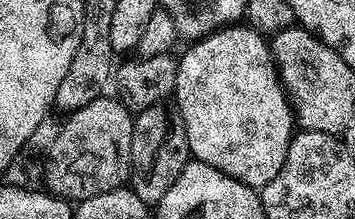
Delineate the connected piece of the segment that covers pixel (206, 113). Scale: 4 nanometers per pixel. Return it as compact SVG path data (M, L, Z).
M238 23L218 29L210 37L192 42L188 48L177 62L175 108L187 131L189 152L196 160L259 191L279 175L279 167L283 167L283 159L287 159L289 145L295 136L295 118L277 75L270 42L256 29Z

